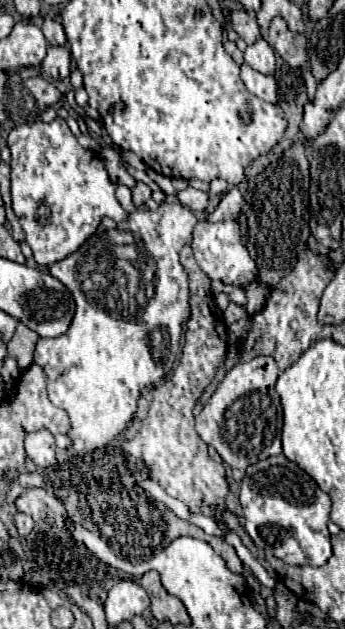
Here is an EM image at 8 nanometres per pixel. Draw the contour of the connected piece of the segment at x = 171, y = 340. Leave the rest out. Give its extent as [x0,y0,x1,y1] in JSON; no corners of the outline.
[33,200,197,454]

